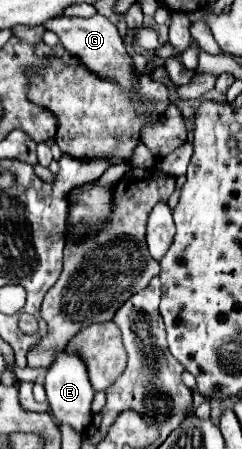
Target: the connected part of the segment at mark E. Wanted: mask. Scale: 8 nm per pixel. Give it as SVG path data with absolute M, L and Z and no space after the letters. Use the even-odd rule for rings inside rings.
M62 348L56 352L54 362L50 364L44 380L44 388L48 394L48 404L52 408L52 414L58 424L70 424L74 430L84 432L92 420L90 404L94 398L94 388L88 380L88 368L78 352L72 352L68 348Z

